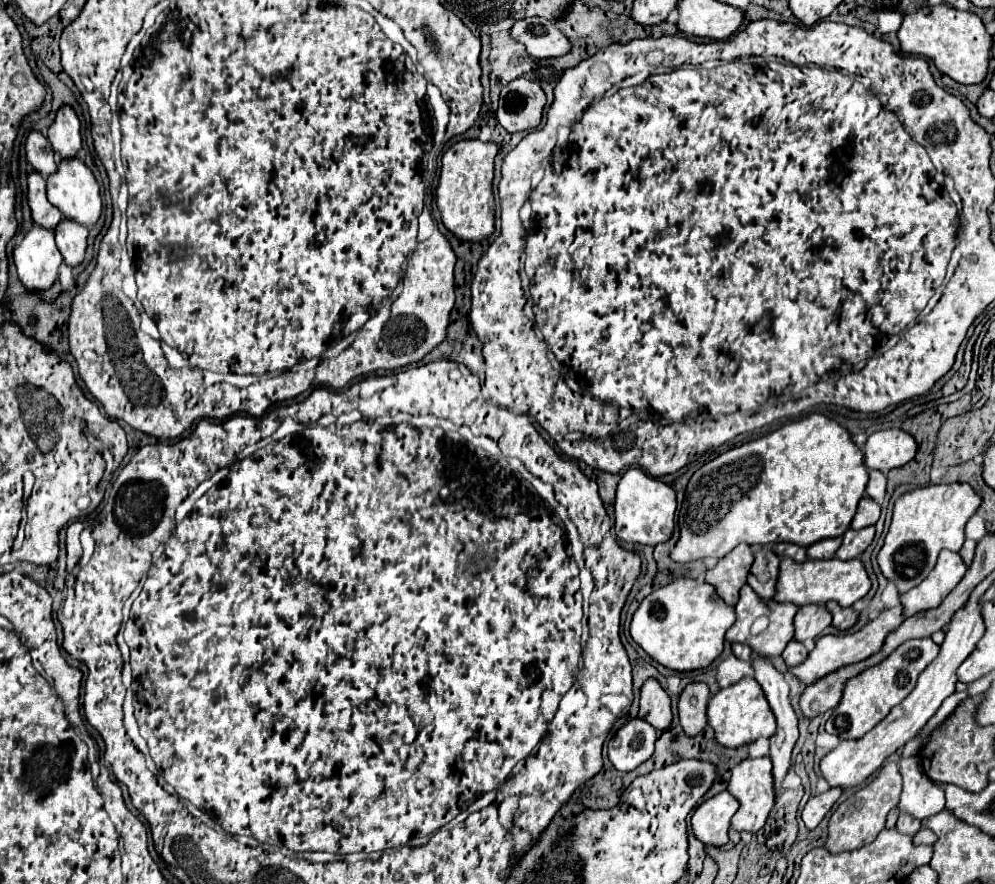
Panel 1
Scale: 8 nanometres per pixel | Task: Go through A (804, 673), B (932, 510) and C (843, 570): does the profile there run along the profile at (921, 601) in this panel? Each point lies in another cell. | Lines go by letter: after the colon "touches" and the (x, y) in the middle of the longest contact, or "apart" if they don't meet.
A: touches (902, 610)
B: touches (931, 569)
C: apart

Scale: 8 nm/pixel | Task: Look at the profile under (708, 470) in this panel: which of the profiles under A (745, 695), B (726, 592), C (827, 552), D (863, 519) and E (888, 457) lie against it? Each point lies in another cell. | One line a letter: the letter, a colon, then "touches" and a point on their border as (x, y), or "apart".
A: apart
B: touches (734, 548)
C: touches (824, 539)
D: touches (856, 510)
E: touches (863, 461)

